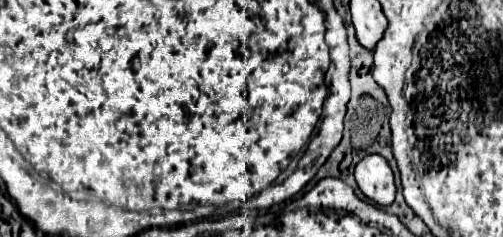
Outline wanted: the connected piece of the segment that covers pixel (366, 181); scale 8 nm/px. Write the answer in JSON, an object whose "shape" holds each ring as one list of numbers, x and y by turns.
{"shape":[[366,155,354,171,356,183,360,191,372,199,380,207,388,207,394,203,396,185,390,165,380,155]]}

